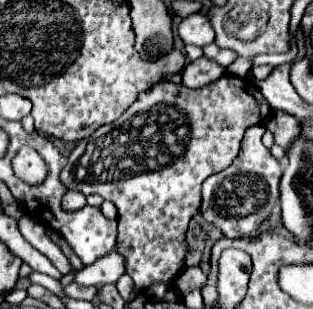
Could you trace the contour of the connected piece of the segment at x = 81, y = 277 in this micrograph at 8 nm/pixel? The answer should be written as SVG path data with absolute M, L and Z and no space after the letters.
M117 250L101 256L93 264L85 266L83 270L77 272L75 282L81 286L105 286L105 284L115 284L121 276L125 274L125 260L119 256Z

